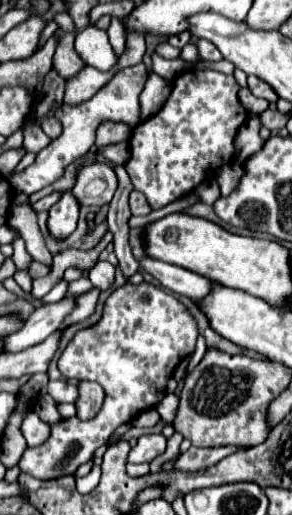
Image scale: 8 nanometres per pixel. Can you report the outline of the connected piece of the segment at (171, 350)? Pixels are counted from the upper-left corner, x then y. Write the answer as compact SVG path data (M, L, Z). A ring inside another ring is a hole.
M126 282L116 288L104 302L102 318L94 326L78 330L58 358L58 369L66 378L94 380L104 388L106 400L100 412L90 422L62 418L52 424L48 440L36 448L26 448L18 468L38 480L74 474L80 464L92 460L94 450L106 444L120 424L130 422L164 398L172 370L194 352L196 336L194 316L172 294L150 282L138 286Z

